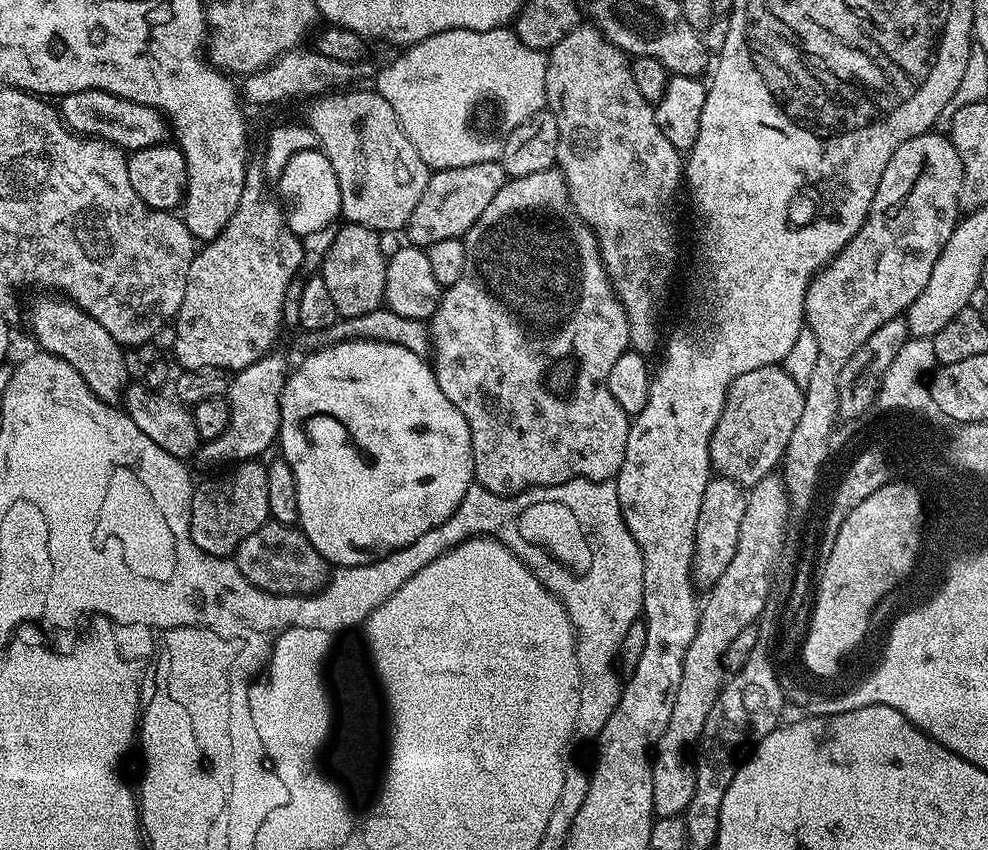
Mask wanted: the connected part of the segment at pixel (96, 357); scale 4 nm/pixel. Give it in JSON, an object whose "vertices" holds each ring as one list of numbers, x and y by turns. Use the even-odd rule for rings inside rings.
{"vertices":[[40,294,28,312,28,324,32,327,32,336,43,351,62,358,82,374,82,382,103,402,113,406,121,403,124,390,130,383,128,364,124,361,125,349,100,323,94,322,86,310,73,304,67,298,56,294]]}

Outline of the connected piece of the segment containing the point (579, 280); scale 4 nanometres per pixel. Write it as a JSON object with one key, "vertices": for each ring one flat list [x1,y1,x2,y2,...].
{"vertices":[[553,166,538,173,526,174,525,177,505,179,502,190,498,190,490,206,482,210,482,218,470,226,462,239,466,250,464,273,458,282,443,289,440,304,430,321,430,363,436,373,438,386,442,386,442,394,450,398,450,402,470,426,475,483,499,496,515,496,517,492,526,492,530,488,549,488,571,480,612,480,620,473,622,458,626,454,630,417,622,410,622,406,618,406,618,402,614,402,614,394,610,394,608,389,608,379,610,366,614,366,614,362,618,362,618,358,622,358,622,354,630,348,628,313,616,299,616,291,612,289,612,281,604,269,595,232,572,208,568,187,559,167]]}

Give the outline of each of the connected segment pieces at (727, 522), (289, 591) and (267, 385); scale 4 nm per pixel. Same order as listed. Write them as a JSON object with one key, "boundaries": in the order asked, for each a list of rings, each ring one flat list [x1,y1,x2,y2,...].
{"boundaries":[[[713,475,706,486,706,494,702,494,702,507,698,509,698,526,694,538,694,583,697,589,708,590,722,578,722,570,730,566,730,558,734,558,734,549,738,546,738,534,742,530,742,518,746,511,746,492,739,484,725,476]],[[263,524,238,545,234,559,246,582,275,596,313,595,323,589,330,575,328,561,314,550,299,527,290,524]],[[269,354,250,362,228,381,228,425,218,438,205,440,198,449,198,460,204,464,235,466,245,460,263,457,268,447,277,443,280,435,280,399,288,380,290,363,284,356]]]}

